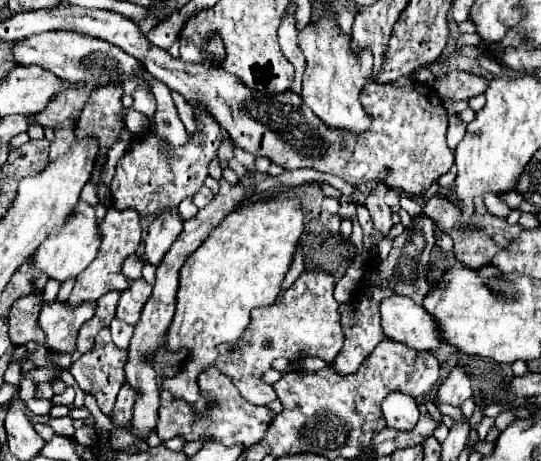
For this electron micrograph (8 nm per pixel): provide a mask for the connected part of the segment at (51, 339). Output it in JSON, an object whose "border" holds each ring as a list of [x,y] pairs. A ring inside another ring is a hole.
{"border":[[[52,302],[42,306],[38,326],[46,334],[46,348],[50,352],[72,354],[76,350],[76,336],[80,326],[94,316],[94,302],[82,302],[80,308]]]}

